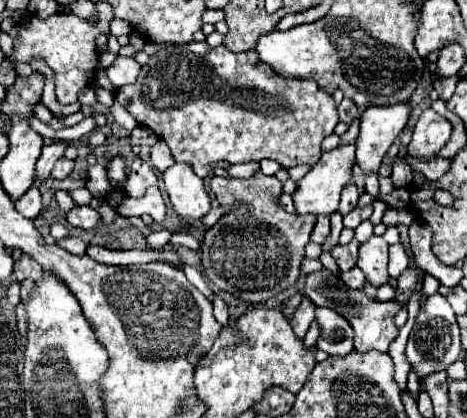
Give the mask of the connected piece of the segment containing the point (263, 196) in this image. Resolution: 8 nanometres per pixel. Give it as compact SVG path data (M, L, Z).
M261 170L247 180L213 176L211 190L223 208L231 208L231 202L239 198L251 202L253 212L235 208L205 232L201 246L205 276L217 288L251 304L265 302L291 288L299 278L299 266L317 216L287 214L279 204L283 182L275 176L265 176Z

